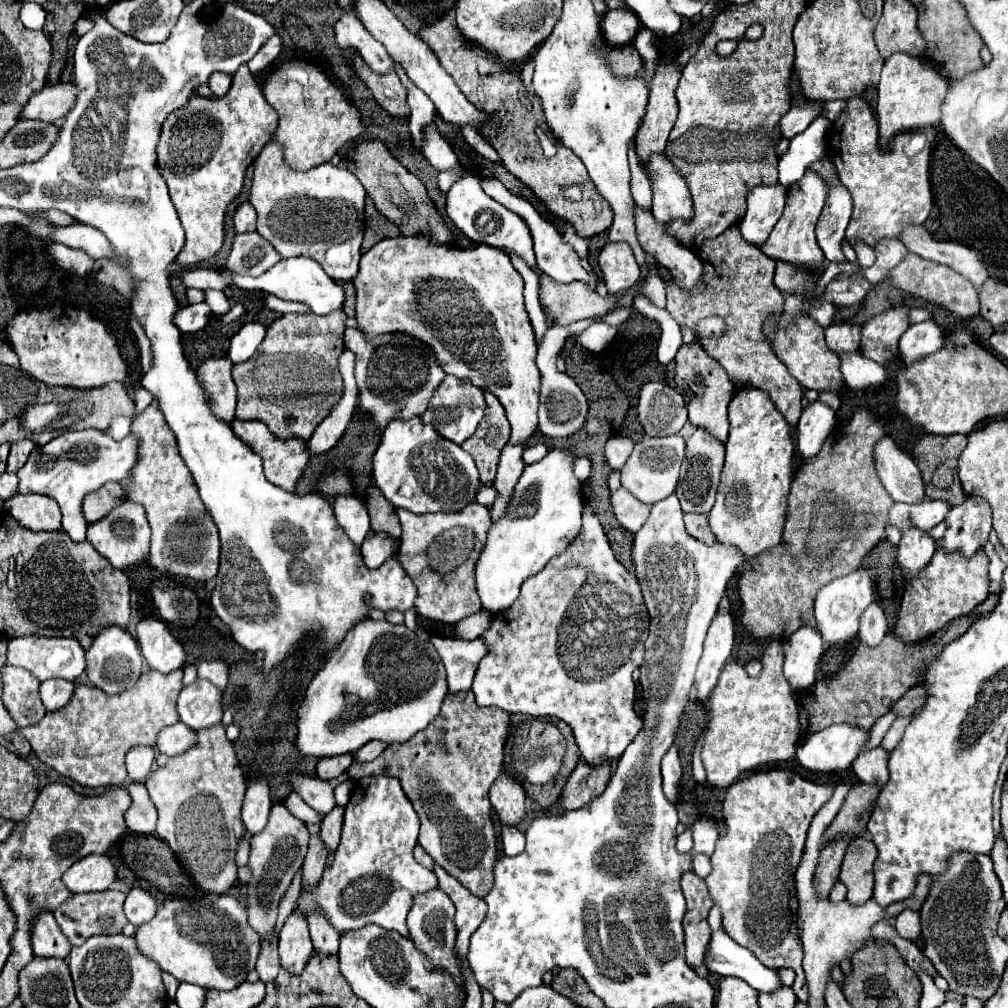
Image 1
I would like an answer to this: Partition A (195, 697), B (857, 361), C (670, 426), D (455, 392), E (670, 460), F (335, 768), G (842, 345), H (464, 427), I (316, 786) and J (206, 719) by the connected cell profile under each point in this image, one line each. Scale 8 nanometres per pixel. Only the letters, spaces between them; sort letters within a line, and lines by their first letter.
A J
B
C
D H
E
F
G
I

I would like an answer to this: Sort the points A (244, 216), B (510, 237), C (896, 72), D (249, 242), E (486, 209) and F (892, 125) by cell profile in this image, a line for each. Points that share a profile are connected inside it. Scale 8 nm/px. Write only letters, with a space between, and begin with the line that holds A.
A
B E
C F
D

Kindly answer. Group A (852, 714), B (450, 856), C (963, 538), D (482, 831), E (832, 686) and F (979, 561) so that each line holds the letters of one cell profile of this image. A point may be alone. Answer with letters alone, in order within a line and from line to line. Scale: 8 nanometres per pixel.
A E
B D
C
F

